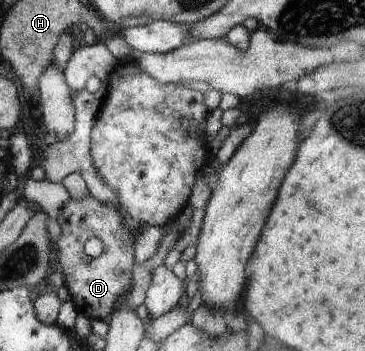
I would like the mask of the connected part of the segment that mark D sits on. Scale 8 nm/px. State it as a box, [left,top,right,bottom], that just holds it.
[54,194,136,322]

